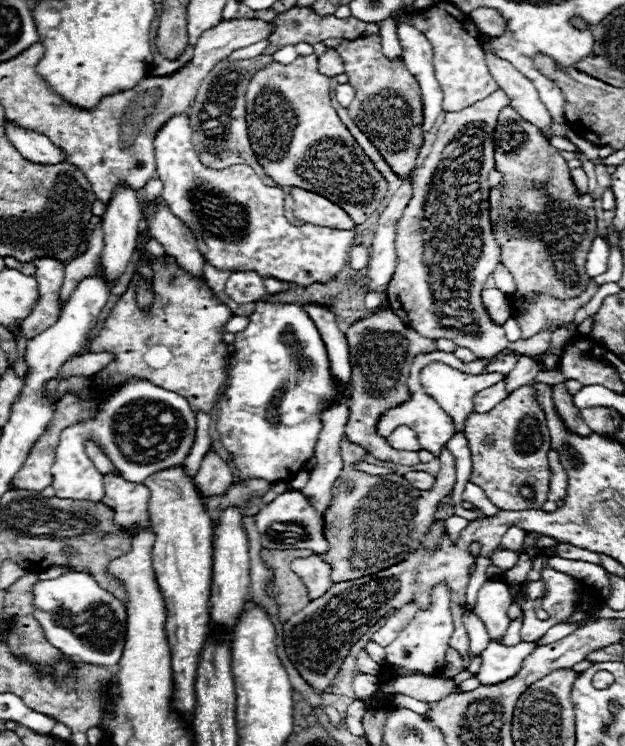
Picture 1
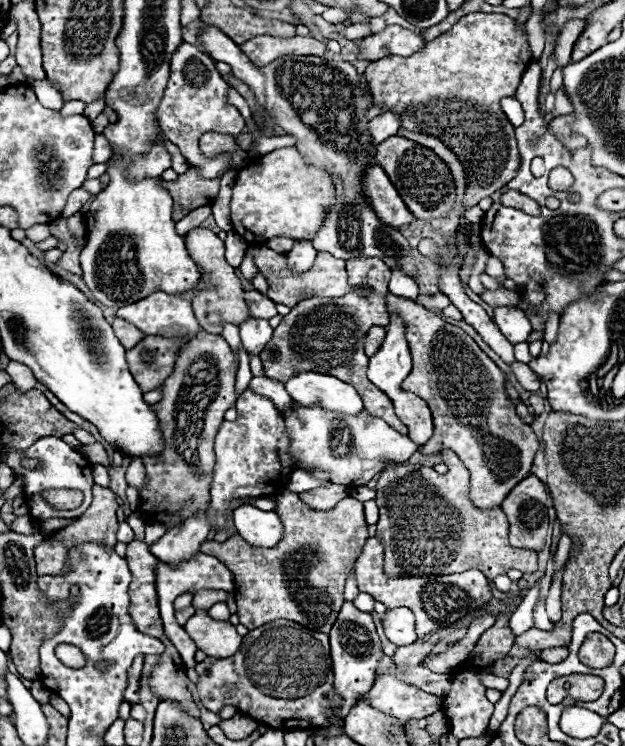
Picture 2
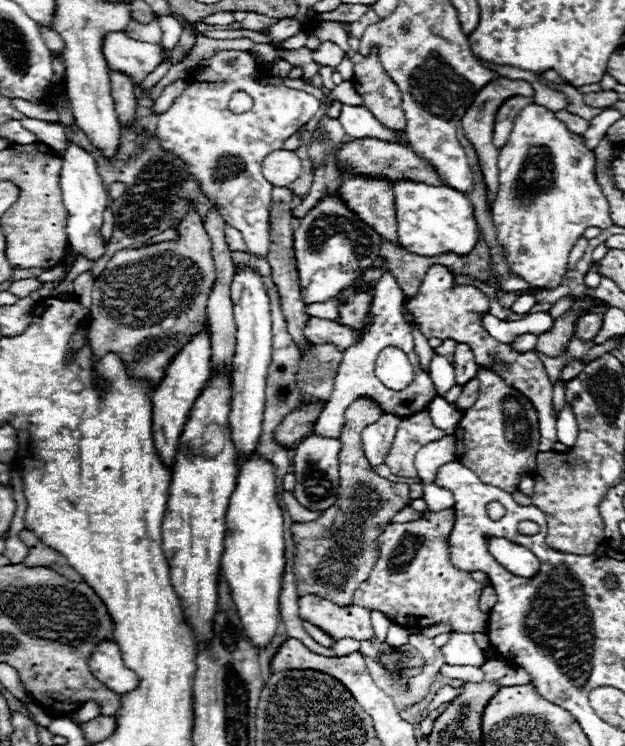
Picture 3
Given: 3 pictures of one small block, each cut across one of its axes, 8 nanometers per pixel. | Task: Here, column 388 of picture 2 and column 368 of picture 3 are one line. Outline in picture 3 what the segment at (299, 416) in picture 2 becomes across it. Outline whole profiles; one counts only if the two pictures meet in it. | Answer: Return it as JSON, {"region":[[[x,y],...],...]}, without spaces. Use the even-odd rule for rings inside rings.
{"region":[[[382,414],[378,422],[364,428],[364,432],[362,432],[362,448],[364,448],[364,456],[368,458],[370,466],[384,464],[386,454],[388,454],[392,442],[394,442],[398,424],[400,424],[398,416]]]}

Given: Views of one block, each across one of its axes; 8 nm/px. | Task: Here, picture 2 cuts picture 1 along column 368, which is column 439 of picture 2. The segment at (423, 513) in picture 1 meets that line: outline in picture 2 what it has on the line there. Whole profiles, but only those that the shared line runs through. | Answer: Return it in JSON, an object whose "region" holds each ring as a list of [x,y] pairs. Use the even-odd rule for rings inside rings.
{"region":[[[444,452],[444,462],[448,464],[448,474],[438,474],[428,466],[392,466],[388,464],[382,470],[378,480],[376,504],[380,506],[380,520],[376,536],[384,544],[384,570],[390,576],[408,574],[460,574],[466,570],[480,570],[486,578],[494,580],[498,574],[506,574],[510,568],[516,568],[524,574],[538,570],[538,556],[526,548],[514,548],[508,542],[508,520],[502,508],[480,510],[468,498],[470,494],[470,472],[462,460],[452,452]]]}

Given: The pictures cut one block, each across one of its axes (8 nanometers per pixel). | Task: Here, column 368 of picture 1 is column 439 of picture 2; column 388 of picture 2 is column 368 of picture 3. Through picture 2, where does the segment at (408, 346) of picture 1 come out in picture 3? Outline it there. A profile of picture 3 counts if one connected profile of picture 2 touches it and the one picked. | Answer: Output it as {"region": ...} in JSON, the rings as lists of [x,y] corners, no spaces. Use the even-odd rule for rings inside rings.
{"region":[[[354,286],[346,288],[340,298],[348,298],[348,304],[340,306],[340,324],[346,324],[348,328],[364,328],[364,318],[370,310],[372,304],[372,296],[370,294],[362,294],[362,292],[354,292]]]}

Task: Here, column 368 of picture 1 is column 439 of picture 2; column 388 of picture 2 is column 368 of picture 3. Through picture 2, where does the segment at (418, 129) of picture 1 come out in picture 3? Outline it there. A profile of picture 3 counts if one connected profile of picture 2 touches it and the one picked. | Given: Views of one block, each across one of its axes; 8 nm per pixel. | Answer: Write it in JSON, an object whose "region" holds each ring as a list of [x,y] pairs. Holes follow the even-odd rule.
{"region":[[[348,50],[346,54],[354,64],[352,84],[362,96],[364,106],[384,128],[404,130],[406,118],[402,110],[400,90],[382,68],[378,56],[362,56],[354,50]]]}

